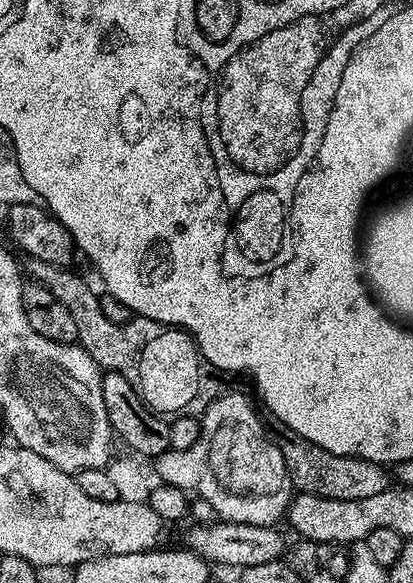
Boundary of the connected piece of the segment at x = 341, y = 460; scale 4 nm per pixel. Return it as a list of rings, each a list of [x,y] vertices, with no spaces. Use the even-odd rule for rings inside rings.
[[[265,416],[263,422],[269,437],[282,451],[293,490],[318,495],[322,499],[367,499],[369,495],[378,495],[386,487],[385,466],[375,465],[373,461],[361,457],[334,455],[310,443],[310,439],[302,439],[302,435],[298,435],[293,429],[285,429],[282,419],[277,417]]]

